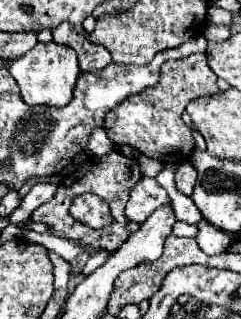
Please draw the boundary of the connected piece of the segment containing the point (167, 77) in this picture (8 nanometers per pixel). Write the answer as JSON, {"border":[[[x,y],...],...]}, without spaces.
{"border":[[[191,54],[187,58],[169,60],[161,66],[159,84],[143,90],[143,94],[133,94],[125,98],[119,106],[105,114],[103,128],[113,144],[129,144],[149,158],[157,158],[165,164],[179,164],[189,158],[195,142],[189,126],[181,120],[187,104],[201,96],[217,94],[217,76],[207,64],[205,54]]]}

